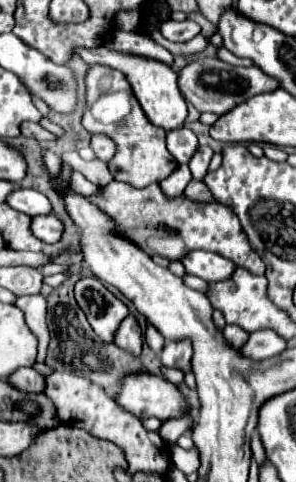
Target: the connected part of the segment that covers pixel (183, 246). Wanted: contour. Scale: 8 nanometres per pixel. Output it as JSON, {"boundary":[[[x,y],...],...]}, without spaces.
{"boundary":[[[118,181],[108,183],[96,195],[88,195],[88,201],[94,201],[94,205],[98,205],[98,209],[102,209],[102,213],[106,213],[114,221],[114,225],[118,225],[118,233],[122,233],[122,237],[138,241],[144,253],[160,255],[168,261],[182,261],[186,253],[202,249],[228,257],[238,267],[244,267],[250,273],[266,273],[266,265],[260,261],[258,253],[252,251],[238,217],[226,205],[198,203],[190,201],[186,195],[168,197],[158,183],[144,189],[134,189],[128,183]]]}

